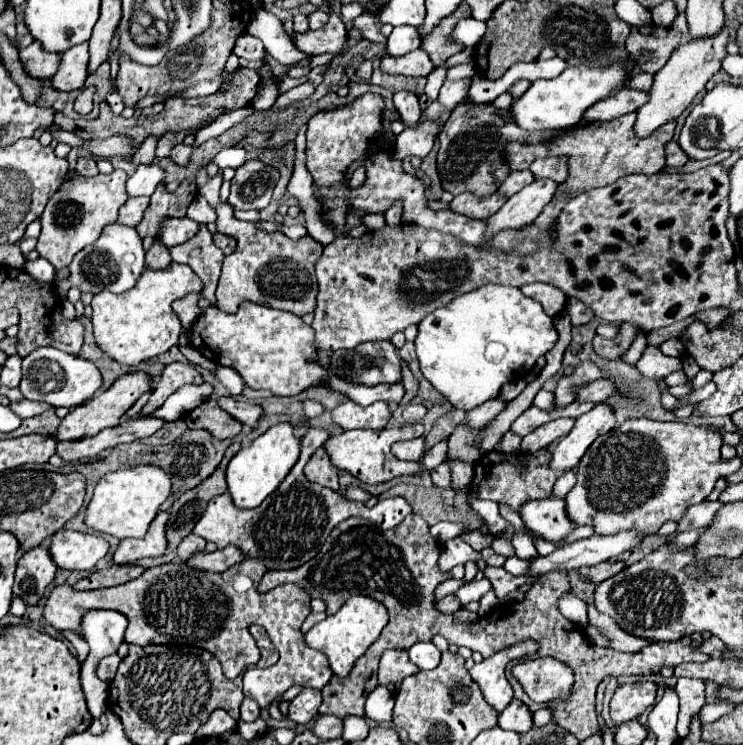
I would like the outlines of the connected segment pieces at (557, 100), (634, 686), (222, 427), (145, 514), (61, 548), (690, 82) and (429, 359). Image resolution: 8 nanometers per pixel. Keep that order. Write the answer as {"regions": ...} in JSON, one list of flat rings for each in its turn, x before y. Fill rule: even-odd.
{"regions":[[[613,64,609,68,593,68,593,66,573,66,567,68,561,76,553,80,535,80,529,90,513,100,509,108,511,120,523,128,523,130,565,130,579,124,581,114,595,104,597,100,603,100,603,96,609,96,611,92,617,92,623,88,627,80,627,72,621,64]],[[637,680,619,686,611,698,611,720,615,724,635,720,649,706,653,706,655,694,657,686,651,680]],[[205,400,183,420,189,430,207,430,219,440,233,438,241,432,241,422,233,420,219,404,215,404,215,400]],[[133,466,105,474,93,492,93,498,85,512,85,524,99,534,109,534,119,540,143,538,151,520,159,512,159,506,171,494,171,478,167,472,155,466]],[[59,530,49,542,49,554,61,570,91,570,107,550,109,544,101,536,73,530]],[[727,28,723,32,707,38,707,40,687,40,681,44,669,58,669,62,655,74,655,82,649,90,649,102,645,102,637,110,637,120,633,124,637,138,649,138,657,128,663,124,677,120,681,112,693,102,697,92,701,92,707,84,707,80,721,70,721,60,725,58,725,46,727,46]],[[485,284,473,292,457,296,451,300,451,304,427,314,417,328,419,334,415,338,415,352,423,376,437,392,441,392,455,408,461,410,471,410,491,398,497,398,503,384,529,372,537,358,545,356,545,352,549,352,557,340,553,318,543,312,539,302,527,298,519,288,499,284]]]}

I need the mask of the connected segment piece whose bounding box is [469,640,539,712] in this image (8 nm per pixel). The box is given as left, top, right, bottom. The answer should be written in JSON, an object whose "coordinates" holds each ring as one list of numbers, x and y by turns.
{"coordinates":[[535,640,519,642,509,648,499,650,491,658,483,660,481,664,475,664,469,670,471,678,479,684,487,704,491,704,497,712,503,712,513,700,513,690,505,678,505,666,515,658,525,658,525,656,535,654,537,650,539,650,539,644]]}

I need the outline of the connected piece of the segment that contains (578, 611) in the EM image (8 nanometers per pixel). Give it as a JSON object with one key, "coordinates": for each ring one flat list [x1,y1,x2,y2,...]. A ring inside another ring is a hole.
{"coordinates":[[569,592,569,596,563,596,563,600,559,600,559,610,563,612,563,616,567,616,577,626,585,628,589,624,589,620,587,620,587,606,573,592]]}

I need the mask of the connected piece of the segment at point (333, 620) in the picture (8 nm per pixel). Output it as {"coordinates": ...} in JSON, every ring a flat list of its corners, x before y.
{"coordinates":[[351,596,337,614,327,616,323,622,315,624,305,634,305,644,315,650,325,652,333,674,345,678,345,676,349,676,357,658,361,658,367,652,367,648,379,638,379,634,387,626,387,622,389,622,389,616,387,616,387,610,383,608,383,604,379,604,377,600,371,600,367,596]]}

